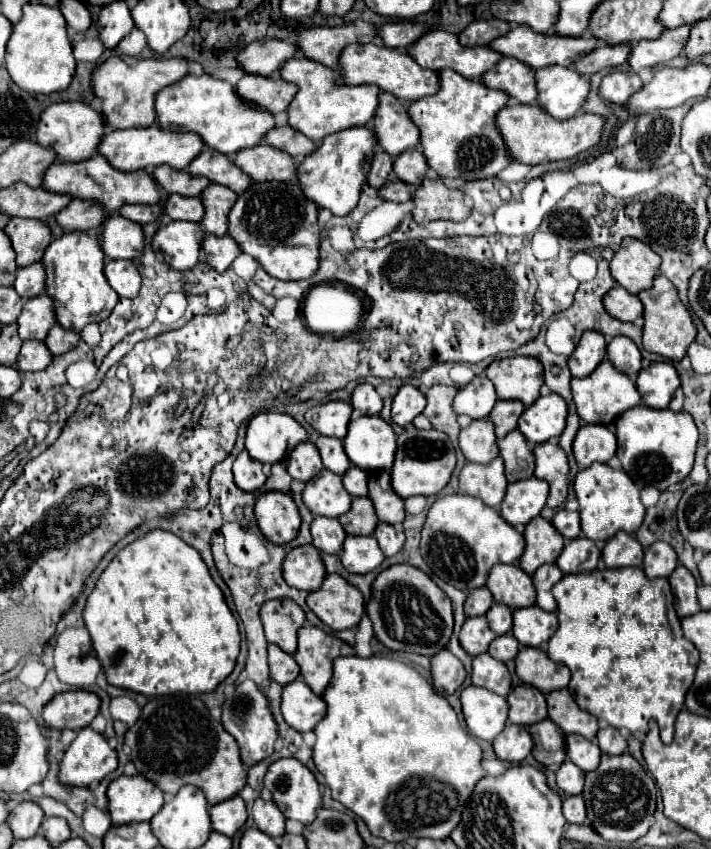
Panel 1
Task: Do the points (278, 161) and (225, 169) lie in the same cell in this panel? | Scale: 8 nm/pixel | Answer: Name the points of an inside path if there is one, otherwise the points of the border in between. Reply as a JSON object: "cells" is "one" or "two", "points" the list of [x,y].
{"cells":"two","points":[[231,158],[232,161],[244,172],[244,175],[246,175],[246,177],[250,179],[251,182]]}

